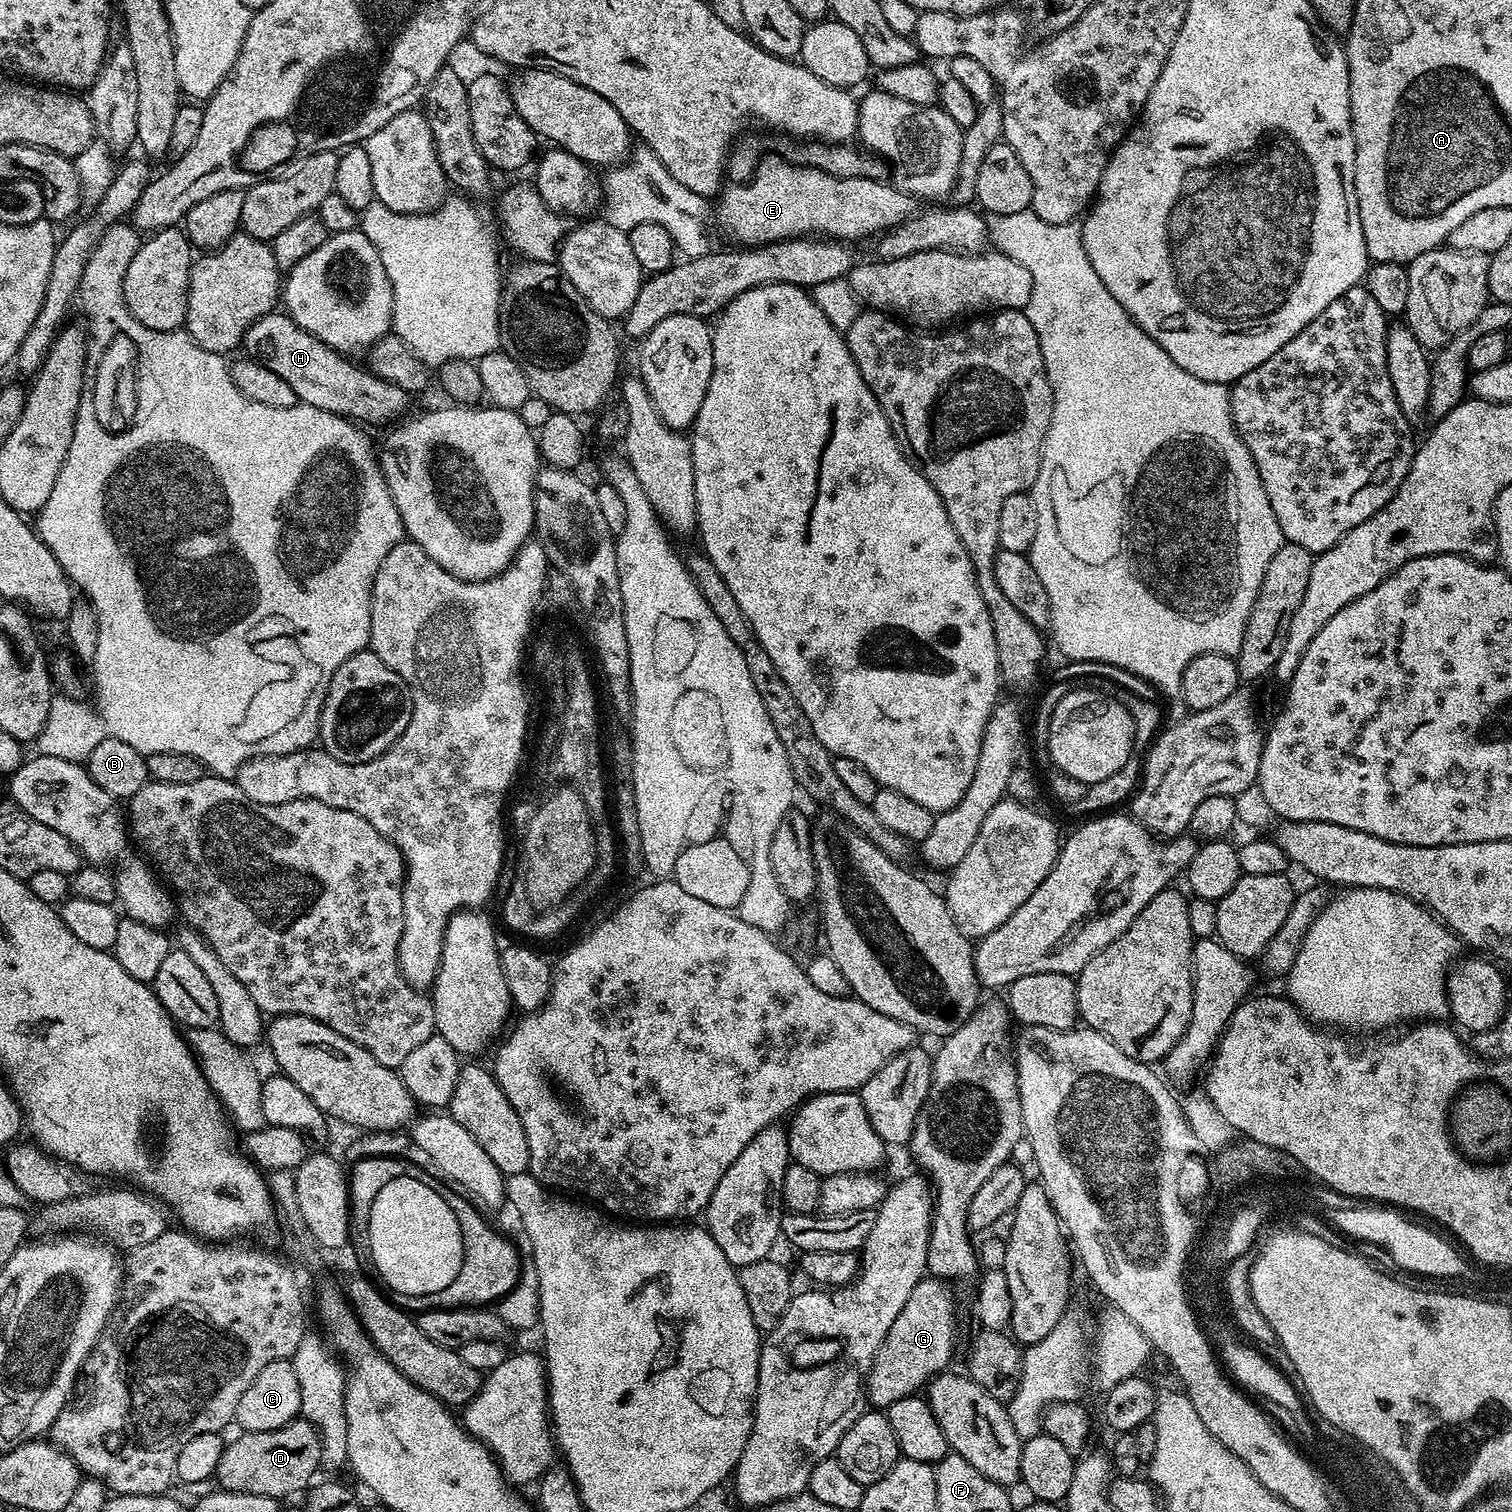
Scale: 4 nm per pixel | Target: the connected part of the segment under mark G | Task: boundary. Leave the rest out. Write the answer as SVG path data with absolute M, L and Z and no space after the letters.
M926 1276L920 1280L918 1286L910 1292L901 1313L894 1320L894 1325L887 1332L887 1338L876 1351L872 1359L871 1369L866 1377L866 1394L871 1405L880 1410L886 1410L894 1402L904 1397L915 1395L923 1389L929 1380L945 1371L956 1346L956 1332L958 1330L958 1312L953 1288L947 1281L933 1276Z

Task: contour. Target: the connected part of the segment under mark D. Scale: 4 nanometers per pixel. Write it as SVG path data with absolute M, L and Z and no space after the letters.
M297 1418L278 1430L262 1430L261 1432L241 1431L239 1435L240 1437L237 1440L229 1439L225 1443L224 1453L216 1467L215 1483L220 1483L217 1485L225 1492L262 1494L263 1496L280 1500L285 1498L284 1496L294 1495L295 1492L302 1491L301 1493L303 1493L313 1483L312 1475L321 1471L322 1442L320 1441L318 1430L309 1420Z

